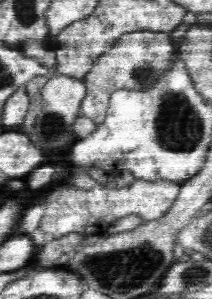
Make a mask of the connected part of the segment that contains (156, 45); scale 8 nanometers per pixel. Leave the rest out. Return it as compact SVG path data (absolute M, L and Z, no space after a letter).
M138 30L122 35L106 54L100 56L93 67L81 78L86 87L80 113L90 118L97 126L103 124L109 107L109 98L122 88L144 89L149 87L176 58L176 42L167 32Z

